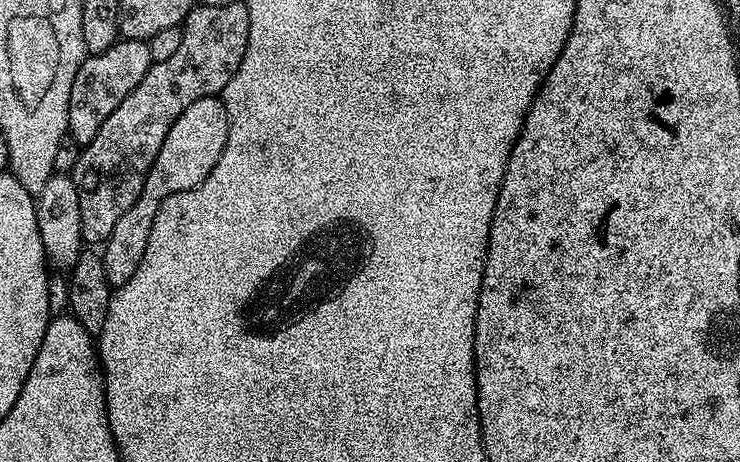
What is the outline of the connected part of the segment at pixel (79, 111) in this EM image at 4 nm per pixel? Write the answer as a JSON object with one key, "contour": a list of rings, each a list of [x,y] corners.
{"contour":[[[119,39],[110,50],[102,50],[102,54],[85,55],[82,66],[78,66],[78,74],[74,74],[74,86],[70,86],[70,110],[68,111],[68,135],[72,136],[81,146],[91,142],[94,134],[102,130],[102,122],[122,106],[122,101],[126,99],[126,94],[146,78],[146,74],[152,69],[154,61],[150,54],[150,46],[146,40],[126,40]]]}

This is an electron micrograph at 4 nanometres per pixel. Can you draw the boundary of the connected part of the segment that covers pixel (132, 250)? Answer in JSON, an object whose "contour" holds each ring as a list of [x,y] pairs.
{"contour":[[[207,96],[190,102],[189,106],[179,115],[178,121],[166,134],[162,147],[158,152],[150,172],[143,183],[142,193],[130,210],[122,214],[110,238],[103,247],[101,257],[105,275],[111,287],[117,288],[130,280],[131,275],[142,262],[146,245],[153,230],[154,215],[159,206],[172,194],[197,188],[217,165],[222,150],[225,149],[229,137],[229,115],[226,114],[225,104],[221,97]]]}

